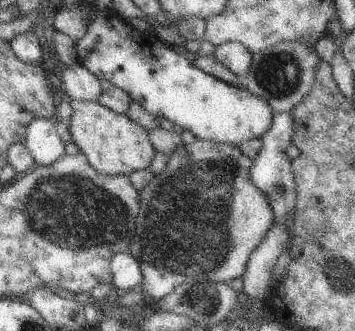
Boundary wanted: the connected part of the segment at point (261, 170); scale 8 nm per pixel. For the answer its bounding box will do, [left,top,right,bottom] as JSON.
[250,112,296,224]

